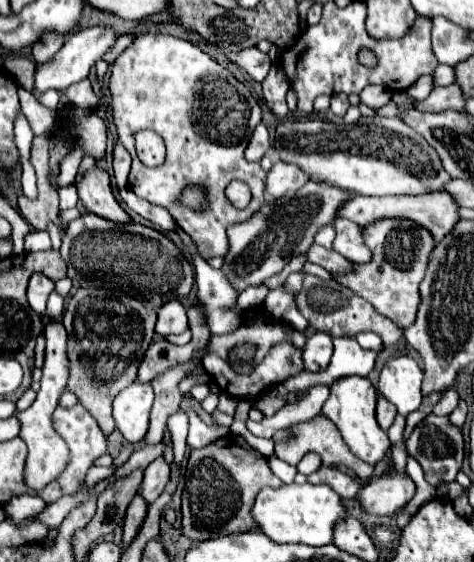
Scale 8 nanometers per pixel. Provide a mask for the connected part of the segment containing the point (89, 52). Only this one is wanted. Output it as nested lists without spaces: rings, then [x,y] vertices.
[[[88,27],[80,33],[68,35],[64,47],[56,53],[56,57],[52,57],[46,63],[36,63],[34,95],[40,95],[40,93],[48,91],[50,87],[56,87],[56,85],[64,85],[64,89],[68,89],[68,85],[86,79],[92,65],[114,45],[114,41],[116,41],[116,33],[108,27]]]

